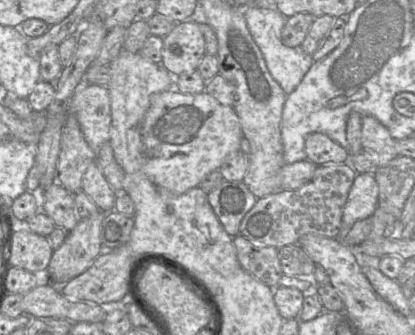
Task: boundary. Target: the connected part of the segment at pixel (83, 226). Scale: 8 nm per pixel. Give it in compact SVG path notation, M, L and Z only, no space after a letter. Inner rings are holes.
M99 210L91 217L80 219L61 246L53 251L45 272L53 285L62 286L80 275L103 252L100 231L105 213L108 212Z

